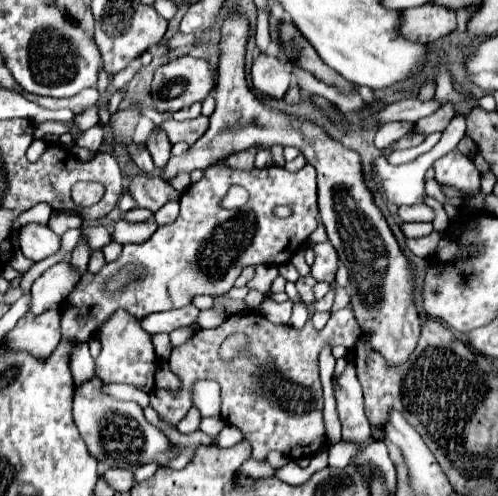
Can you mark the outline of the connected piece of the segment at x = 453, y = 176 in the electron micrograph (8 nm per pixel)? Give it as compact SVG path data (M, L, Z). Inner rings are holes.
M457 150L445 154L439 162L435 162L433 168L435 168L435 178L441 186L459 190L465 196L479 192L481 174L477 172L475 164Z

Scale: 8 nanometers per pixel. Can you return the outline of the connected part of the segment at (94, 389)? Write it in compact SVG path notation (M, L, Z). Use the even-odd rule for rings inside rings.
M97 376L75 386L73 420L81 438L87 444L89 454L95 456L97 462L101 464L101 470L109 466L135 470L137 462L139 466L149 464L157 452L163 452L169 448L165 434L161 434L155 426L151 426L145 420L143 408L137 402L123 402L105 394L103 382Z

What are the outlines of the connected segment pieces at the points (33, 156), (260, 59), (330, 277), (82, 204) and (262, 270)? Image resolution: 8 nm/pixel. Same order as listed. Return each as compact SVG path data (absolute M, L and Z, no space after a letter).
M36 139L33 141L31 146L28 148L26 156L30 162L35 162L46 149L46 144L41 139Z
M255 54L251 82L255 92L269 96L273 100L281 100L291 86L291 74L287 66L275 56Z
M325 242L325 244L317 244L313 252L315 252L315 264L311 266L311 276L317 282L333 284L339 268L339 258L335 254L335 248L329 242Z
M77 182L71 190L71 198L77 208L89 208L103 198L103 192L105 188L99 182Z
M257 266L255 268L255 276L247 282L247 288L255 288L259 292L269 292L271 282L279 276L279 268L277 266Z

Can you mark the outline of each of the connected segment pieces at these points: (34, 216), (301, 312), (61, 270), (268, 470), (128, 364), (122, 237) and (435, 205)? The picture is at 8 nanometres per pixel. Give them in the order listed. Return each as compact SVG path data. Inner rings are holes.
M39 203L33 208L20 214L13 222L13 232L17 232L22 226L29 222L37 222L44 225L48 224L53 209L46 203Z
M287 282L287 286L285 286L285 292L289 294L289 298L291 298L291 301L294 303L289 325L296 329L301 329L308 320L308 310L301 302L301 297L299 294L297 294L297 290L295 290L295 284L293 284L293 282Z
M59 262L51 266L31 286L29 312L37 316L51 308L59 308L59 304L71 294L75 282L77 282L77 274L71 270L67 262Z
M247 460L239 472L251 478L269 478L275 474L275 470L267 462L257 462L257 460Z
M115 310L99 330L101 354L95 360L95 374L103 382L129 382L145 392L153 390L153 374L157 370L157 354L151 344L151 336L139 326L139 320L125 310Z
M119 220L119 222L115 222L115 226L113 226L111 238L113 238L113 242L119 242L119 244L123 244L123 246L125 246L125 244L141 244L141 242L145 242L147 238L151 238L155 230L157 230L157 224L155 224L155 222L131 224L131 222Z
M427 196L427 206L431 206L433 210L435 210L435 220L433 220L433 226L435 226L435 230L447 230L447 222L449 222L449 216L447 216L447 212L443 210L443 206L437 202L437 200L433 200L433 198L429 198Z

